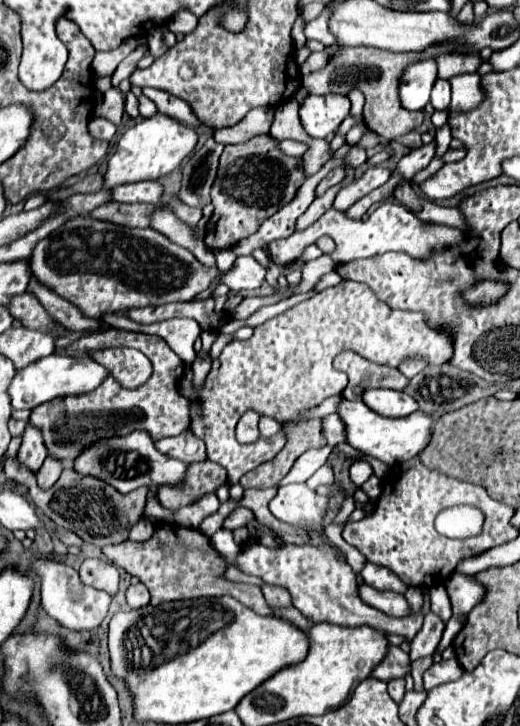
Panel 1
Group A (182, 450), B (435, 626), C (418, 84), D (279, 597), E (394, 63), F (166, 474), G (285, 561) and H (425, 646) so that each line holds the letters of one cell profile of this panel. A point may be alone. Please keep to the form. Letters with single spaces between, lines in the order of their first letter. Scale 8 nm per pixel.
A
B H
C
D
E
F
G

